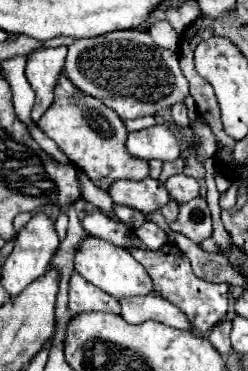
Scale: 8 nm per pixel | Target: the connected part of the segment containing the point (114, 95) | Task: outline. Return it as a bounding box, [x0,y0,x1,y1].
[66,30,188,120]

